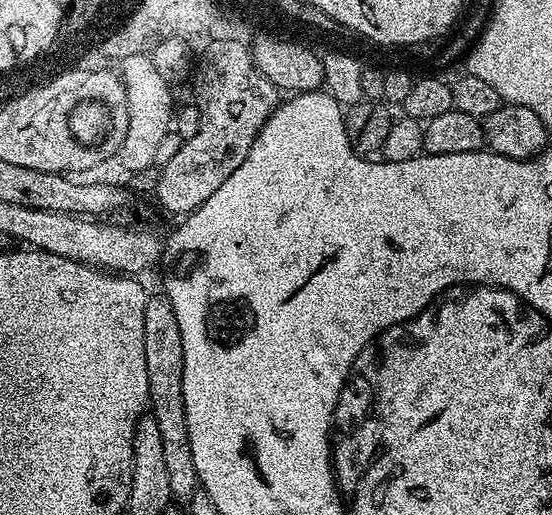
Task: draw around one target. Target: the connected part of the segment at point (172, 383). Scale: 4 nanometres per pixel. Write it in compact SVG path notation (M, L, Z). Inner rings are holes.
M158 294L148 295L147 305L145 306L145 370L149 370L149 405L150 415L156 418L164 418L163 416L175 416L182 418L185 414L185 394L183 393L183 375L185 374L185 350L181 350L181 329L177 326L177 314L173 314L173 306L167 301L166 295Z

